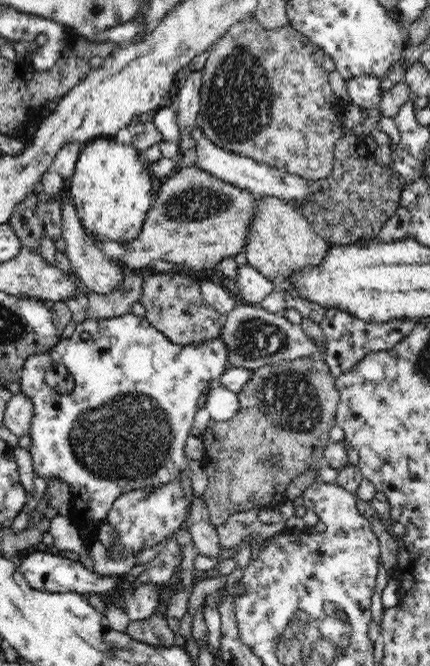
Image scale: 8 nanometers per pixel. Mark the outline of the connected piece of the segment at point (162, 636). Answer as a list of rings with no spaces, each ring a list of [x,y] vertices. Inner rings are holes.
[[[160,612],[154,613],[147,619],[131,620],[125,633],[138,642],[152,646],[170,646],[175,641],[175,635],[168,627],[166,617]]]

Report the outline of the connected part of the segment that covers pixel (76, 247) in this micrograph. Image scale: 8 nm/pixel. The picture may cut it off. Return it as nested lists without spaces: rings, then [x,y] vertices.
[[[64,200],[60,202],[60,208],[62,212],[62,238],[59,245],[68,257],[76,276],[84,282],[86,288],[95,293],[108,294],[112,290],[118,290],[125,277],[120,266],[116,264],[116,261],[108,260],[102,250],[98,249],[94,239],[90,237],[85,226],[81,224],[76,207],[73,206],[72,202]]]

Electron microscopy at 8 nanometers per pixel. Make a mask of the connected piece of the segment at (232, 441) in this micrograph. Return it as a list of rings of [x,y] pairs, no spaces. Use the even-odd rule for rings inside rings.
[[[296,357],[292,360],[281,360],[272,364],[266,363],[264,366],[257,368],[251,374],[252,378],[247,382],[246,386],[242,391],[237,393],[239,400],[239,409],[236,414],[228,420],[215,421],[211,419],[206,430],[200,435],[205,448],[204,455],[204,468],[207,472],[207,485],[203,492],[202,499],[205,502],[206,508],[208,509],[208,516],[210,522],[215,526],[220,526],[229,516],[234,513],[254,509],[260,511],[263,508],[270,506],[279,506],[286,499],[285,492],[289,487],[288,484],[296,478],[296,474],[300,474],[300,470],[304,470],[304,466],[316,466],[316,471],[319,471],[325,466],[324,450],[326,446],[331,442],[330,430],[337,424],[337,406],[340,402],[340,395],[338,387],[336,386],[336,377],[331,373],[330,367],[324,360],[318,360],[312,357]],[[268,454],[280,454],[279,465],[276,466],[276,470],[272,470],[272,466],[268,466]]]

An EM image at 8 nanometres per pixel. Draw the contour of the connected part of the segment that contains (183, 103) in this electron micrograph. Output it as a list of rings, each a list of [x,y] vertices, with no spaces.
[[[203,68],[193,73],[187,73],[182,77],[178,90],[178,98],[175,102],[177,108],[177,123],[179,128],[179,152],[190,150],[194,147],[192,130],[198,126],[196,118],[201,107],[200,89],[202,86]]]

